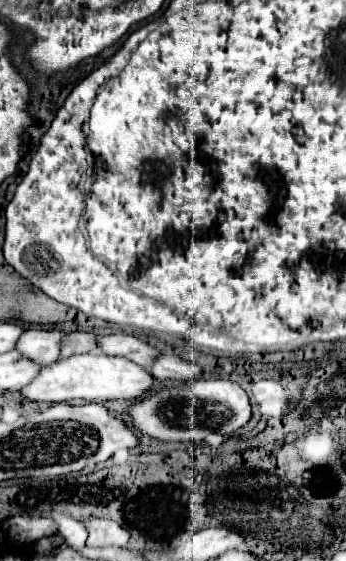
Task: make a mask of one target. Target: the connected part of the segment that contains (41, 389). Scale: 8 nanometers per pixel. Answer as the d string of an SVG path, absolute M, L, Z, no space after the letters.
M76 355L68 359L54 361L40 371L40 375L24 387L20 393L32 401L46 401L46 403L84 403L94 401L102 403L108 399L136 399L150 391L158 381L150 375L148 369L140 367L138 363L124 359L124 357L110 357L110 355Z

